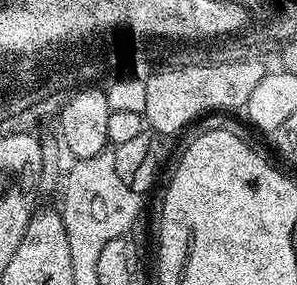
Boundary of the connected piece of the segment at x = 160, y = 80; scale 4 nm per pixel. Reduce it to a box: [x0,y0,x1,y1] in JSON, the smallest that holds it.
[145,55,268,135]

